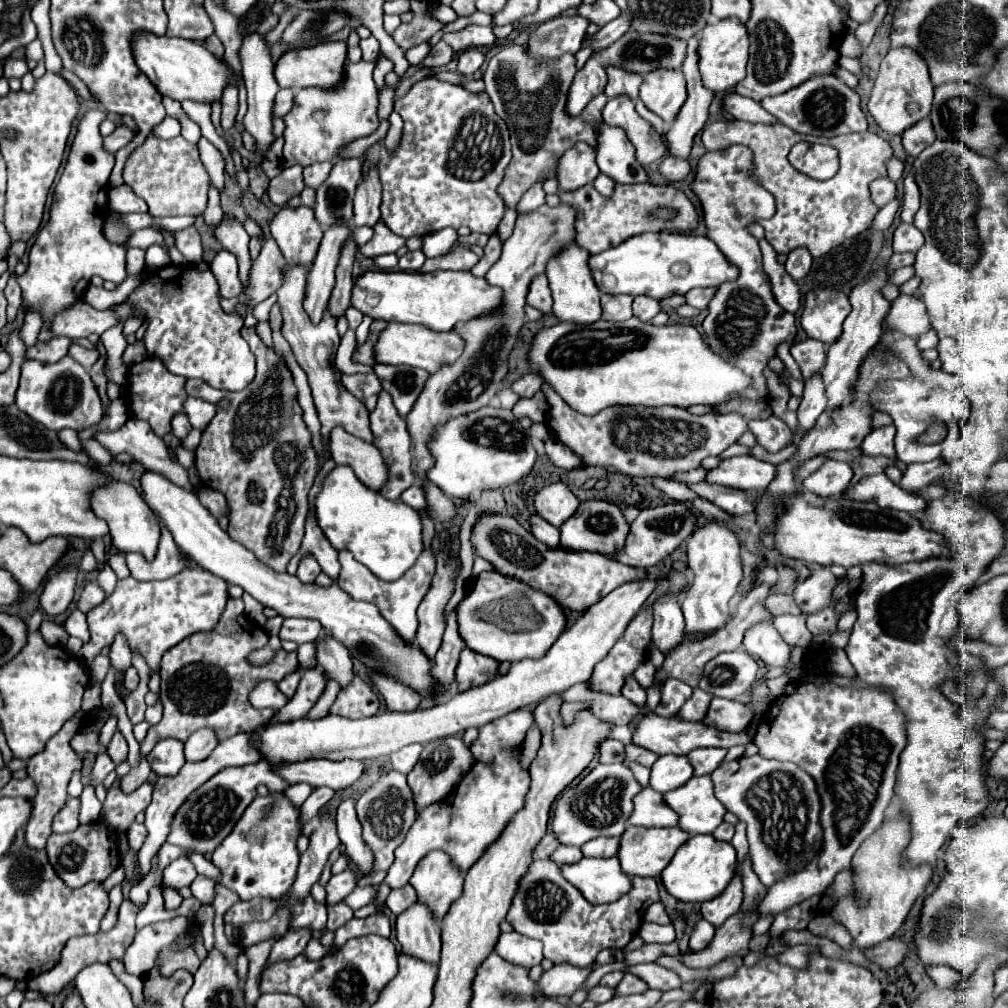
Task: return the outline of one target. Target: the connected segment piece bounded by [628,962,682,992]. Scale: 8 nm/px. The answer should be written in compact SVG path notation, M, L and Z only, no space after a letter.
M652 962L652 964L636 964L636 966L630 966L628 972L640 976L650 988L656 988L656 990L662 990L662 992L682 986L682 980L680 980L680 976L678 976L674 970L664 968L664 966L656 964L656 962Z

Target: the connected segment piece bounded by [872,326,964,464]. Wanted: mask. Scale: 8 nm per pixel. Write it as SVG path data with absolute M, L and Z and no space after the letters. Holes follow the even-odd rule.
M884 326L882 338L880 342L884 346L890 346L894 352L898 352L898 356L902 356L906 360L906 364L912 370L912 376L906 380L886 380L880 382L876 386L876 390L872 392L872 404L876 410L886 412L892 416L894 426L896 426L896 456L900 462L904 464L916 464L916 462L930 462L942 456L942 452L946 448L950 448L958 438L960 438L960 416L956 416L954 406L958 404L958 400L964 400L962 394L962 386L960 380L956 376L950 376L942 370L932 370L928 362L924 362L920 358L920 350L916 348L914 340L896 334L896 332L888 332ZM932 424L944 424L946 426L946 438L938 444L922 444L918 442L918 438L932 426Z

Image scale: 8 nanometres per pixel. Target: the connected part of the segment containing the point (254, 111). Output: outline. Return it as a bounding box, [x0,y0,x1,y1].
[238,34,280,160]

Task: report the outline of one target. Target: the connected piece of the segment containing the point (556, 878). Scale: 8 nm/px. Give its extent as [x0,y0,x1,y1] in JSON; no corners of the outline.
[506,860,660,968]

